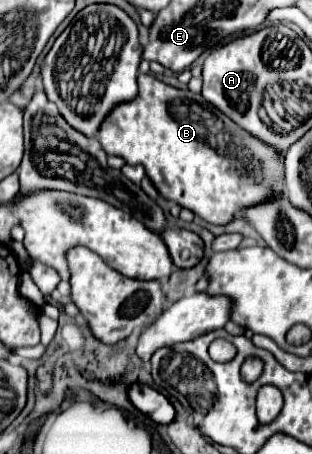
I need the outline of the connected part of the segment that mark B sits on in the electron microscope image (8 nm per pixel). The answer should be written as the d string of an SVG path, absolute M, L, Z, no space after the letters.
M152 74L138 76L138 96L132 102L116 106L102 122L96 138L100 144L104 144L102 148L106 154L122 156L126 164L142 164L150 182L166 200L172 200L178 206L192 210L208 224L224 226L240 216L244 208L262 204L266 200L276 200L282 194L282 152L270 148L268 144L262 144L262 140L244 132L228 116L208 104L200 94L172 88L156 80Z

